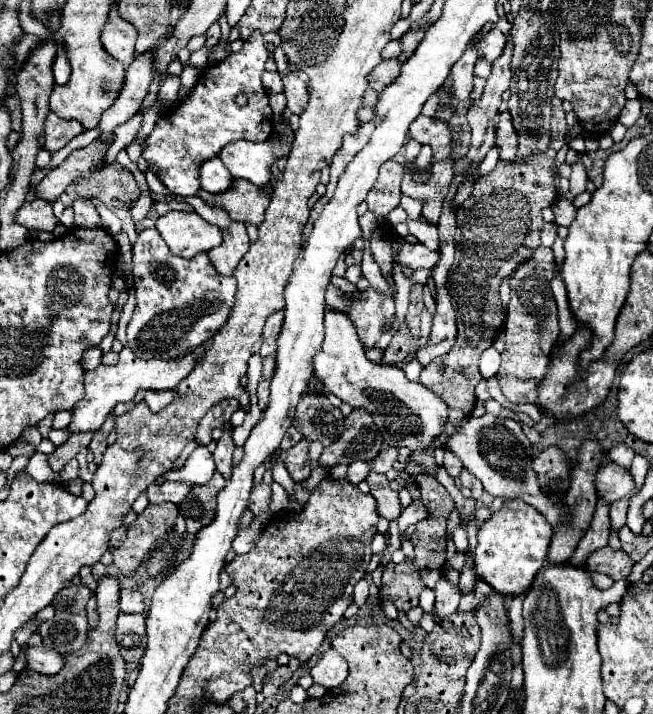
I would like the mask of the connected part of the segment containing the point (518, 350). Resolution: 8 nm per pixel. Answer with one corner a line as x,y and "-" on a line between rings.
537,247
533,257
523,261
511,277
511,301
507,305
505,323
505,351
501,353
503,363
497,373
501,391
511,403
535,403
535,385
547,373
547,357
551,347
559,339
559,317
557,303
551,293
551,279
555,273
555,259
549,247

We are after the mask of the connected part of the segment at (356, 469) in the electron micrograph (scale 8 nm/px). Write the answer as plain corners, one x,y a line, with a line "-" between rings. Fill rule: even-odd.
353,461
349,465
349,471
347,471
347,479
353,481
353,485
359,485
361,481
365,481
367,473
371,471
371,465
365,463
365,461

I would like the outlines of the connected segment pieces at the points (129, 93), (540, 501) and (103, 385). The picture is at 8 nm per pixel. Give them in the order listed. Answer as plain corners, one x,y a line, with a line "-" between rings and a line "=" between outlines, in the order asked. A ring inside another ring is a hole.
153,51
139,55
139,59
135,59
127,67
127,77
123,81
123,89
119,91
119,97
101,117
99,141
111,143
115,137
115,129
127,123
139,111
141,101
147,95
149,85
153,81
151,61
153,61
=
485,413
483,417
467,417
461,423
459,431
455,431
443,447
451,449
463,461
463,465
483,483
487,493
503,499
521,499
533,505
553,527
559,525
559,517
567,517
567,505
563,505
563,501
553,501
543,489
539,489
539,481
531,469
533,447
519,421
=
199,345
197,349
193,349
191,353
171,359
171,361
161,361
161,359
151,359
151,361
143,361
133,357
131,349
125,347
119,353
119,363
113,367
105,367
99,365
93,371
85,373
85,385
87,385
87,393
85,397
79,401
79,405
75,405
75,409
71,411
73,419
69,423
69,427
65,427
71,435
73,433
95,433
101,429
107,413
113,411
113,407
117,403
127,403
133,399
133,395
139,389
175,389
175,385
187,377
195,365
195,361
203,355
205,345

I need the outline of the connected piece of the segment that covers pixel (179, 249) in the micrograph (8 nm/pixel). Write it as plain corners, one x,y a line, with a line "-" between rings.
167,213
157,219
155,227
171,253
187,259
221,243
221,229
207,223
197,213

